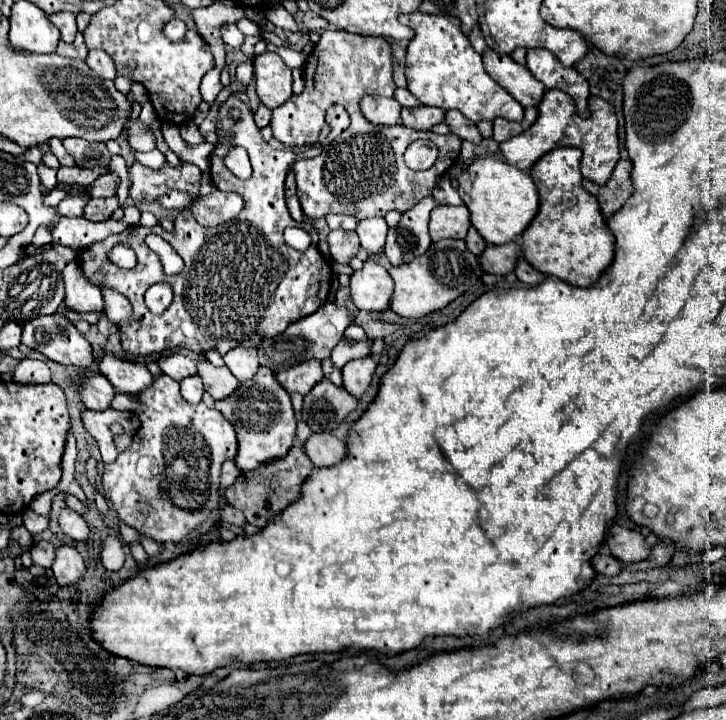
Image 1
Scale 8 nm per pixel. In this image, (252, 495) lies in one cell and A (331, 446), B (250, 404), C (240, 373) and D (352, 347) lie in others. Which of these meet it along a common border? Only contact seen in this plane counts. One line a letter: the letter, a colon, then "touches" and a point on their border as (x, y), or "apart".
A: touches (308, 456)
B: touches (268, 461)
C: apart
D: apart

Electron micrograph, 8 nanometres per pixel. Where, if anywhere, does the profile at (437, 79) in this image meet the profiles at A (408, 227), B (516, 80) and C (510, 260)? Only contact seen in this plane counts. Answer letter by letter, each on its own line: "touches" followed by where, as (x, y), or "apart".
A: apart
B: touches (500, 84)
C: apart

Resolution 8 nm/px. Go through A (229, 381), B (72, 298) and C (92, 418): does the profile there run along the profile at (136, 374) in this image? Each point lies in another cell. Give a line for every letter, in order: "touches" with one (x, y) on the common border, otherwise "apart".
A: apart
B: apart
C: apart

